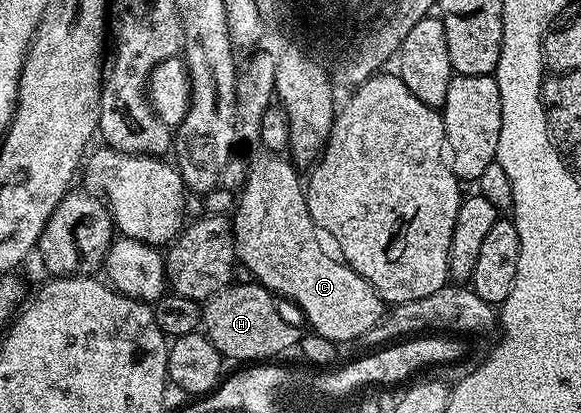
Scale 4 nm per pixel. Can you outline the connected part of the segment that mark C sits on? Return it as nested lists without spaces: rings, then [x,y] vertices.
[[[265,151],[262,154],[262,157],[254,159],[253,166],[249,169],[249,178],[241,189],[237,210],[231,213],[236,260],[240,264],[242,261],[257,276],[254,278],[270,293],[278,298],[286,297],[287,300],[294,301],[301,308],[302,315],[309,320],[311,327],[309,329],[318,338],[326,337],[329,341],[353,341],[356,337],[364,338],[366,333],[384,320],[387,314],[387,302],[373,290],[367,279],[363,279],[336,256],[333,258],[321,246],[322,238],[307,211],[305,186],[302,178],[297,178],[298,170],[294,162],[289,159],[284,161],[281,155],[273,151]]]

